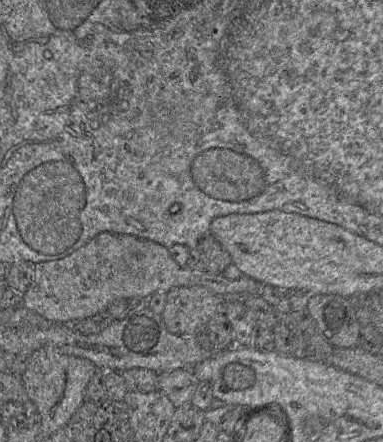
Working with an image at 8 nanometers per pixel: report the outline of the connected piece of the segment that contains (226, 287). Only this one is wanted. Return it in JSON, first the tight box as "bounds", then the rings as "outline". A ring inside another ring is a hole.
{"bounds":[21,232,265,324],"outline":[[[103,232],[63,259],[35,264],[34,277],[22,295],[21,306],[50,323],[72,324],[104,313],[111,303],[122,298],[146,301],[154,293],[186,286],[203,287],[218,296],[261,296],[262,285],[265,284],[245,276],[229,280],[222,274],[182,267],[170,256],[168,248],[158,243],[134,235]]]}

